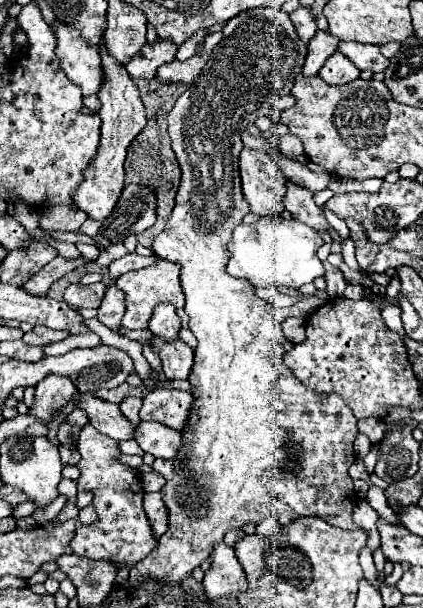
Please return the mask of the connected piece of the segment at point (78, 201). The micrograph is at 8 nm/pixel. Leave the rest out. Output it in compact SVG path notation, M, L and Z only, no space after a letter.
M103 41L99 43L99 55L101 55L101 63L103 63L101 65L103 67L103 83L101 83L101 89L97 93L97 97L101 101L99 117L103 121L101 143L97 147L95 157L91 159L91 163L83 171L83 175L85 175L83 183L71 195L73 205L79 211L87 213L87 217L91 217L91 219L105 219L111 213L111 209L115 207L115 201L119 199L119 193L123 191L123 185L125 185L123 161L125 161L125 155L127 155L127 147L137 137L137 133L147 125L145 107L143 107L141 97L139 97L139 89L131 81L125 67L119 65L107 53L107 49L103 49Z

